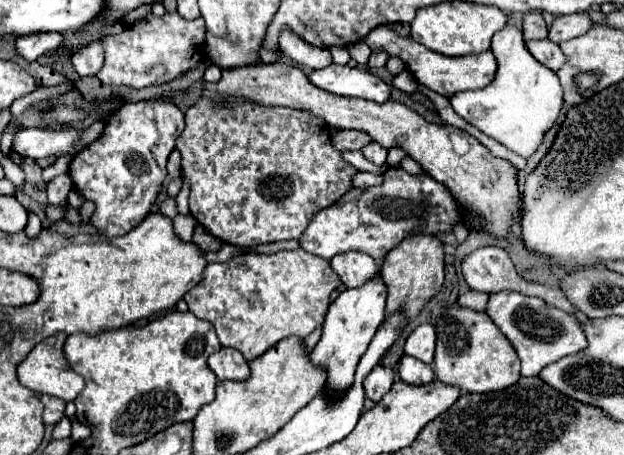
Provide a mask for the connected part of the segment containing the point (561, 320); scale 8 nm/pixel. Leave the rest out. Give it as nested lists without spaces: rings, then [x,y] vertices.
[[[497,292],[489,296],[487,314],[519,354],[521,376],[537,376],[543,366],[557,362],[563,356],[575,354],[587,346],[587,338],[579,322],[571,314],[545,304],[541,298],[529,298],[517,292]]]

